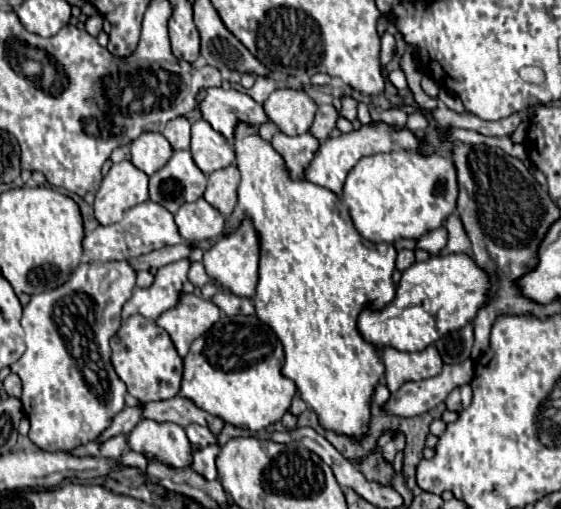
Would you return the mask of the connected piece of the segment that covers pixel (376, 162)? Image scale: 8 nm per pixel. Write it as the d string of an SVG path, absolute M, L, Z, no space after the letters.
M377 153L361 157L359 163L349 171L341 197L351 213L355 229L363 239L371 243L419 239L421 235L441 227L455 211L457 173L453 161L439 153Z

